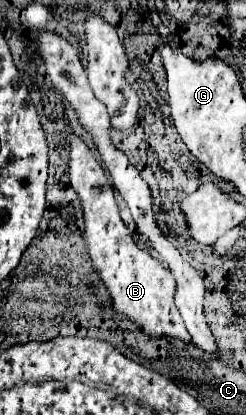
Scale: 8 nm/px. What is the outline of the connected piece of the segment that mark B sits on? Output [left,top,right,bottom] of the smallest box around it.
[66,127,192,343]

